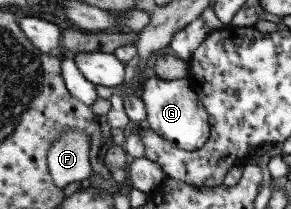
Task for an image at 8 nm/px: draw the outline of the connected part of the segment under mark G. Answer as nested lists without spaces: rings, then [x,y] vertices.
[[[153,75],[144,78],[140,82],[138,97],[145,109],[145,122],[155,134],[181,150],[195,150],[203,146],[210,133],[208,115],[186,77],[163,80]]]

